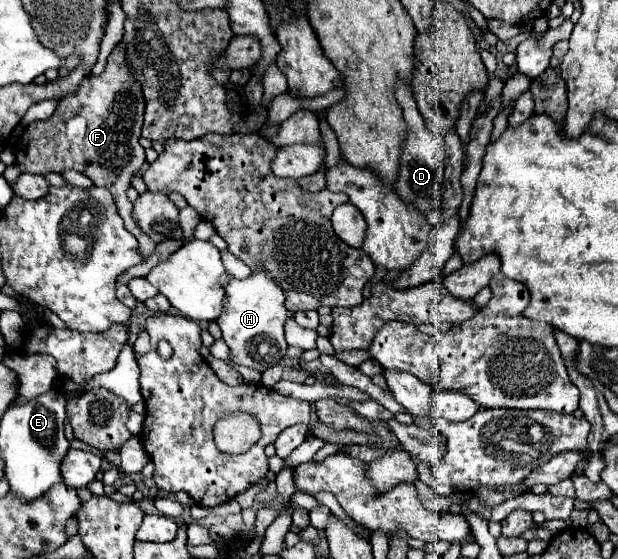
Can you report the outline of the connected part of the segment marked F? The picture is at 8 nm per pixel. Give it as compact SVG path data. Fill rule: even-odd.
M118 42L112 50L112 54L108 56L106 68L100 76L88 76L82 80L80 90L74 96L66 96L58 102L54 114L42 122L32 122L24 134L18 140L16 146L16 164L20 166L22 172L28 174L48 174L48 172L62 172L62 170L78 170L84 176L88 176L94 186L104 186L112 192L116 206L118 206L118 214L122 216L126 228L138 238L140 242L140 252L150 256L156 248L156 242L146 236L142 230L132 220L132 202L126 196L126 190L130 188L130 178L134 174L140 172L140 166L146 162L144 156L144 148L140 146L140 128L142 128L142 120L144 120L144 96L142 96L142 84L134 78L134 74L130 72L128 64L126 64L126 46L122 42Z

